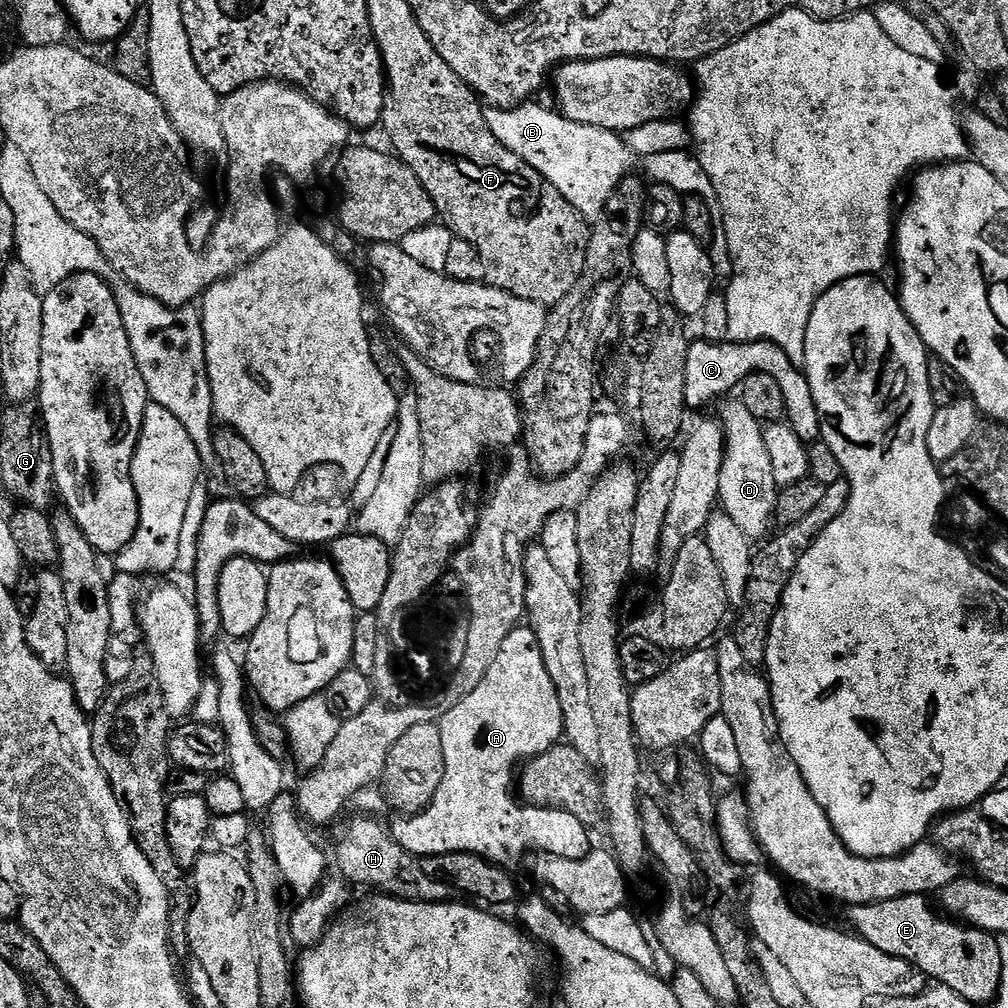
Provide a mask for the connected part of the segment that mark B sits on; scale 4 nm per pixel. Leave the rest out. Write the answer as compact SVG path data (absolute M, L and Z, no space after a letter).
M525 102L519 108L488 106L484 108L484 117L494 138L498 138L506 150L514 150L518 158L534 166L534 170L589 222L600 219L616 187L631 173L628 171L632 168L634 153L610 130L574 122L561 116L559 111L542 110L533 102Z

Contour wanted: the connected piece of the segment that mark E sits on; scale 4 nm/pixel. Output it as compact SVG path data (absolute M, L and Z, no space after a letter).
M907 896L881 904L858 904L851 909L852 922L859 935L878 950L910 962L937 985L954 990L973 1006L991 1005L1002 982L1000 940L993 933L936 913L930 901L928 896Z

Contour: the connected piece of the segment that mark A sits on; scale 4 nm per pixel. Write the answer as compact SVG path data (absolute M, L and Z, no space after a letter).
M517 626L506 638L506 642L500 651L500 659L497 664L492 667L490 674L486 674L484 681L482 681L470 694L466 694L466 698L455 701L451 707L452 709L445 714L444 720L442 716L444 752L448 757L448 769L444 775L444 781L442 782L442 786L438 790L435 799L432 800L431 804L429 804L423 812L418 812L409 815L407 818L401 819L404 821L402 821L397 828L394 828L394 835L396 839L399 840L400 845L403 846L407 852L411 852L412 855L421 858L441 856L442 854L450 854L451 852L473 852L479 856L485 856L487 860L492 860L495 864L502 864L505 866L511 865L511 860L522 859L527 852L544 852L540 854L547 854L548 856L565 856L566 858L582 858L583 856L588 855L590 851L590 845L588 845L588 832L590 832L589 825L583 824L583 822L574 814L563 812L557 808L542 808L533 806L528 802L521 803L517 793L514 791L514 772L512 776L512 767L514 767L516 763L519 765L521 762L527 762L534 756L543 756L544 753L551 752L557 744L561 743L562 737L564 736L562 702L559 698L559 691L550 676L550 670L544 661L544 655L540 649L540 642L536 637L535 628L531 626Z

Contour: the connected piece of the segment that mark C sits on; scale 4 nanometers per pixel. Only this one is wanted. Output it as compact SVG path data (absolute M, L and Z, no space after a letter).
M693 339L689 343L686 358L686 402L689 409L704 408L715 400L723 401L727 392L735 393L743 385L745 378L754 372L770 374L770 378L774 378L778 386L782 386L782 394L786 394L788 407L786 420L794 434L798 434L798 438L809 446L819 441L822 436L822 421L808 377L798 367L797 361L786 350L782 350L782 346L769 340L738 344Z

